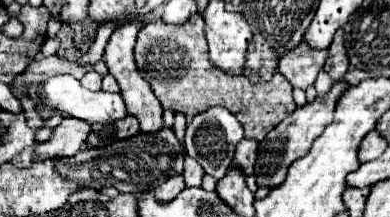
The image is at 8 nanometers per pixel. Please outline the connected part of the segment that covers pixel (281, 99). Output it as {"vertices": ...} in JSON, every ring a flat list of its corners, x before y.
{"vertices":[[191,17,183,25,167,25,161,19,139,29,135,45,135,63,151,83,151,89,163,109,183,111,187,119,211,105,227,107,245,129,245,137,263,141,265,135,279,123,291,109,295,109,291,83,275,69,271,81,253,83,245,75,229,75,215,69,207,55,205,21]]}

